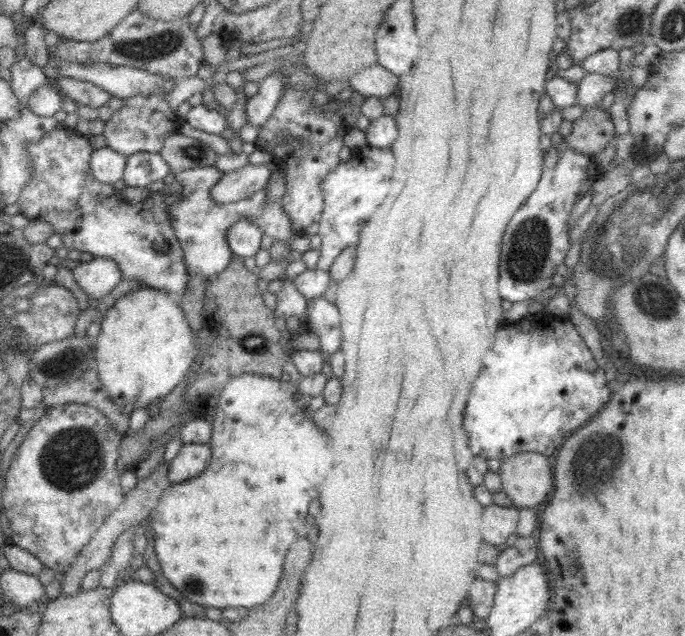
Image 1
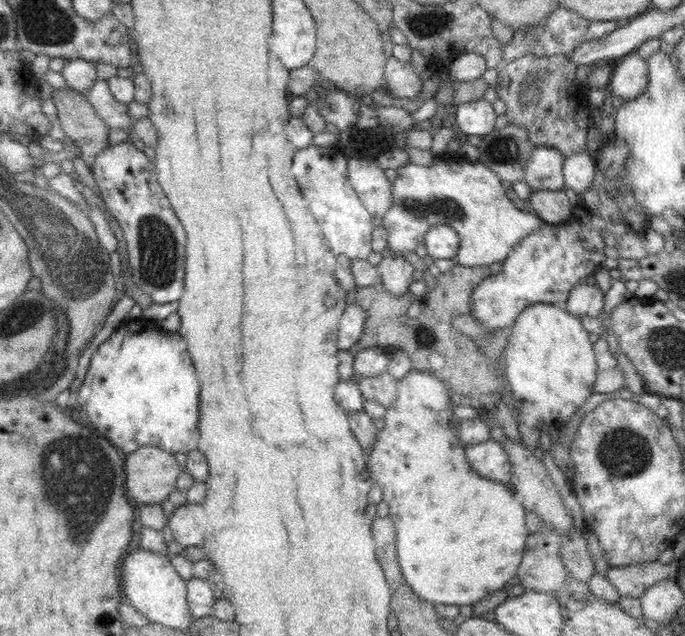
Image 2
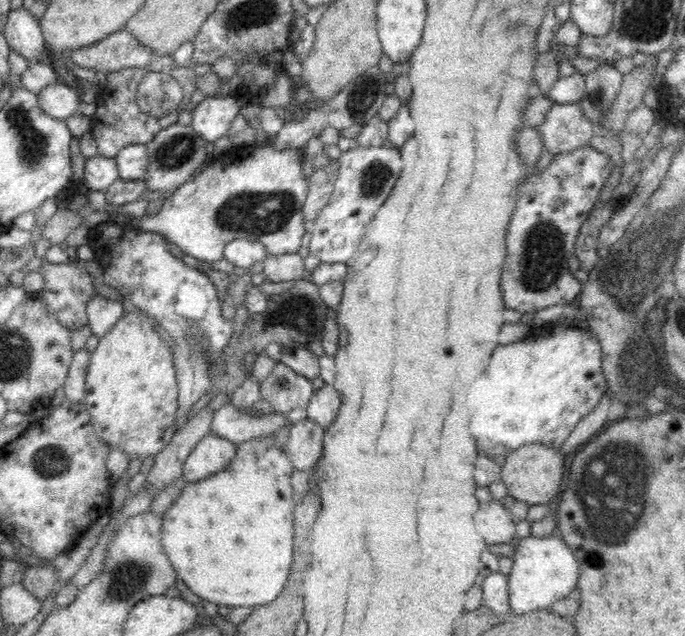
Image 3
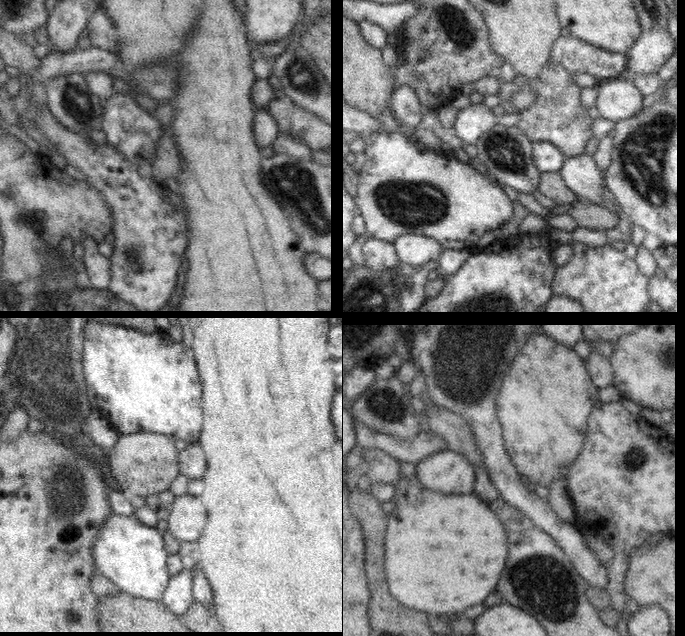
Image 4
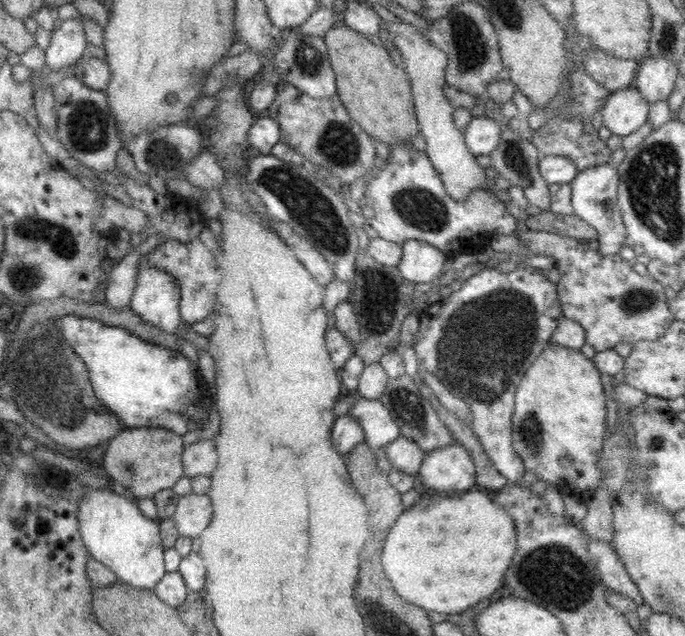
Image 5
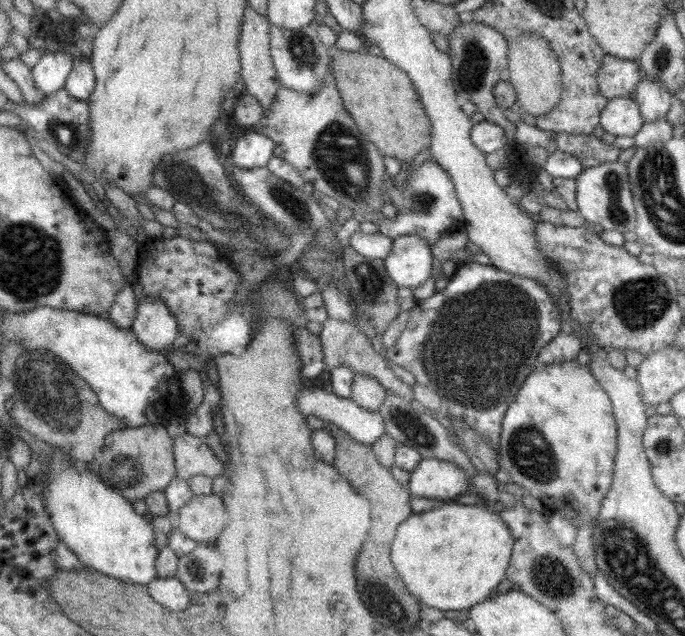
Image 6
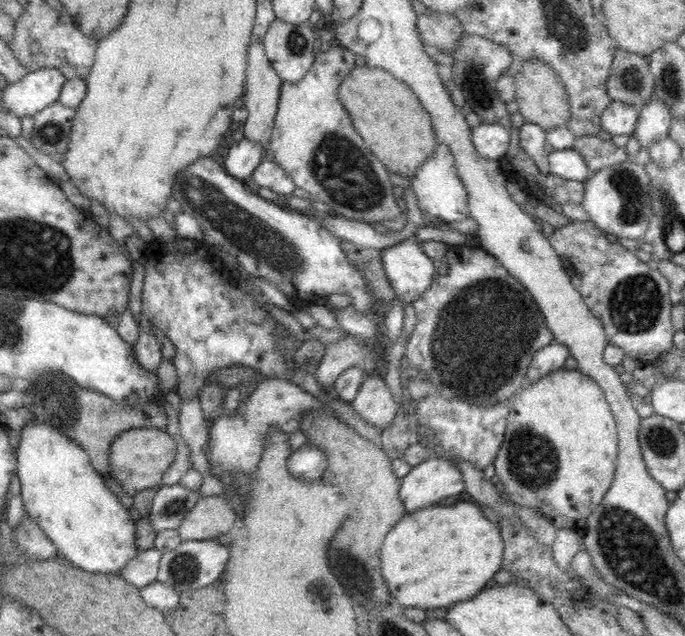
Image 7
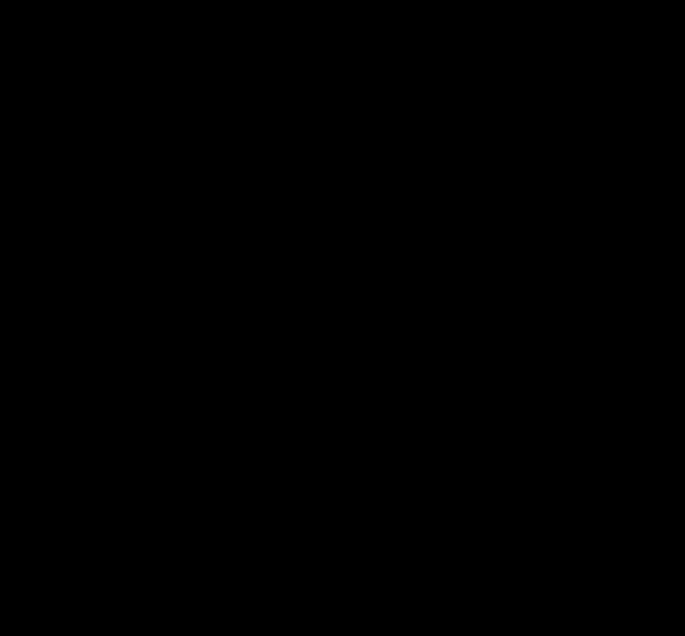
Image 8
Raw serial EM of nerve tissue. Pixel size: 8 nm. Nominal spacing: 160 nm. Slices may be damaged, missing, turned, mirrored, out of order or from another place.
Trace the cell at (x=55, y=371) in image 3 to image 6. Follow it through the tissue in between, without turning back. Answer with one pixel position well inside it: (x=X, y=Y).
(x=660, y=376)

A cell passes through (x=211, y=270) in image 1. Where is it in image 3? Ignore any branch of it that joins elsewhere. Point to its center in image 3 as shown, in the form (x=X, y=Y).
(x=261, y=198)

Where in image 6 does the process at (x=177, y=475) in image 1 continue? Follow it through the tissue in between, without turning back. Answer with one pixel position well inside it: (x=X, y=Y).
(x=430, y=479)

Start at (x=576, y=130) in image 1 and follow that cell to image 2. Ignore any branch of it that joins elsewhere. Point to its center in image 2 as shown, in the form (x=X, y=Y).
(x=76, y=118)

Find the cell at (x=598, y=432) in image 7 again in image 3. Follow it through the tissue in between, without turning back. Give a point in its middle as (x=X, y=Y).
(x=130, y=383)

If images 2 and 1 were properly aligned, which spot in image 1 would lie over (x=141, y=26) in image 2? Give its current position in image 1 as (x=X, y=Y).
(x=544, y=26)

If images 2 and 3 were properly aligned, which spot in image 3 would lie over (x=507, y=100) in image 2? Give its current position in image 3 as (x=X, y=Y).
(x=184, y=101)

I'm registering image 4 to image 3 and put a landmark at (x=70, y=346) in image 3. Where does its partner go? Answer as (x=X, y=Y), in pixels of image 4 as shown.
(x=602, y=345)

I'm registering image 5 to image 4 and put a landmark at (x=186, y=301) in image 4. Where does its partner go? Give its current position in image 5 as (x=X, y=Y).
(x=201, y=304)

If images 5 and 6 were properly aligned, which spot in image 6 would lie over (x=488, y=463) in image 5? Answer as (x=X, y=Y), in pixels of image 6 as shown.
(x=485, y=468)

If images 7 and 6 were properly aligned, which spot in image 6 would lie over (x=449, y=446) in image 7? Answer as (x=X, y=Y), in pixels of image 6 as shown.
(x=446, y=449)

